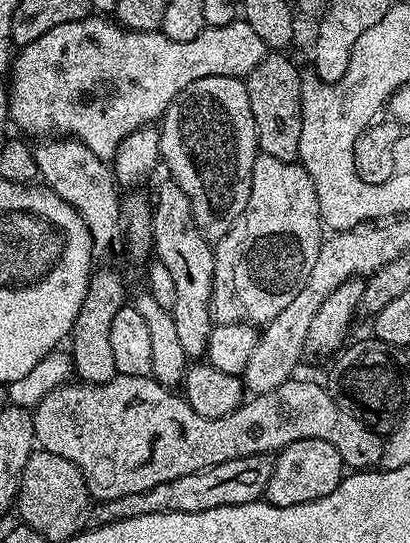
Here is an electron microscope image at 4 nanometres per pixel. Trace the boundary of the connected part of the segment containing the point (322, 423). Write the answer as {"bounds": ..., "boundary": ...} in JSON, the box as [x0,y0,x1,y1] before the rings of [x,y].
{"bounds":[32,373,384,500],"boundary":[[[120,373],[104,384],[71,380],[64,386],[52,388],[52,392],[48,392],[48,396],[44,396],[44,400],[33,407],[32,413],[37,445],[56,456],[64,456],[64,460],[72,460],[72,464],[80,468],[91,499],[94,500],[109,500],[128,496],[132,492],[151,490],[156,488],[156,484],[207,470],[216,464],[241,462],[244,456],[274,456],[288,444],[296,444],[296,440],[324,440],[340,452],[347,467],[362,472],[381,463],[384,445],[383,435],[375,434],[361,418],[336,404],[321,381],[305,382],[301,376],[289,378],[272,392],[255,394],[228,412],[228,416],[215,418],[200,416],[187,404],[181,393],[171,387],[161,386],[152,376]]]}

